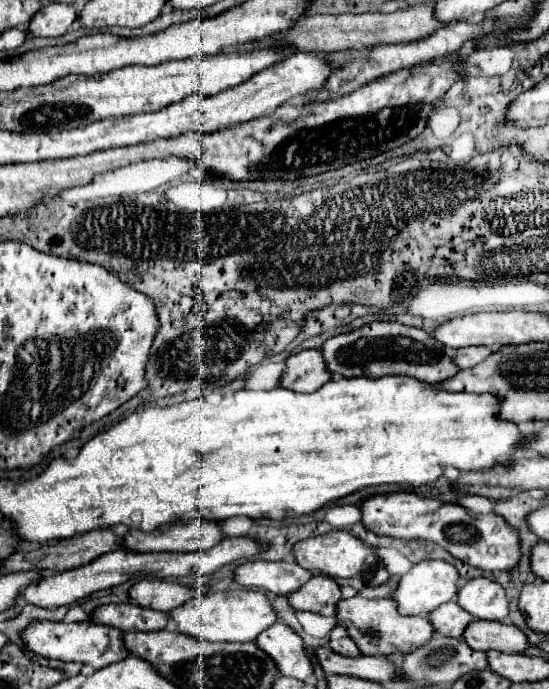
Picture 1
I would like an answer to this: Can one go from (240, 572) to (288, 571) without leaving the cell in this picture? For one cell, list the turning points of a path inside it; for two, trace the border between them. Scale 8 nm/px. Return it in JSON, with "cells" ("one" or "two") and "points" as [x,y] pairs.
{"cells":"one","points":[[264,575]]}

